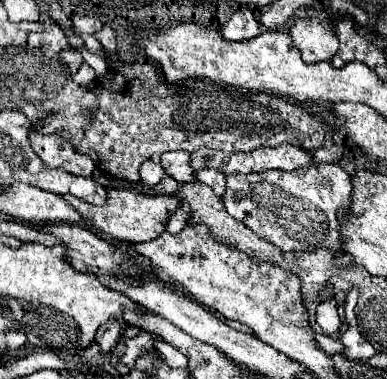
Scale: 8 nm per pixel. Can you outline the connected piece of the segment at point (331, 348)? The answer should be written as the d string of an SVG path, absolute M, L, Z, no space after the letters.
M315 333L315 340L319 347L330 355L341 355L343 352L343 345L329 336Z

